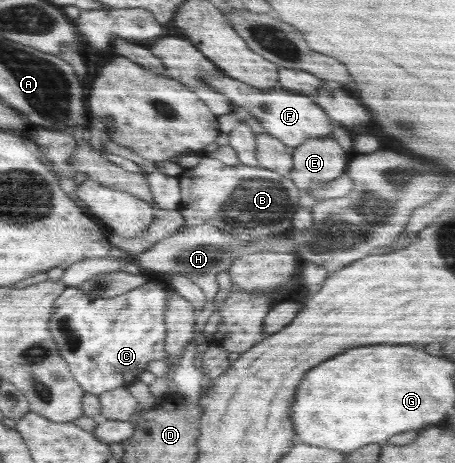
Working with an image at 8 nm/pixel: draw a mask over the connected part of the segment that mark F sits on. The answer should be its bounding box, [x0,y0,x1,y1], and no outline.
[202,72,335,148]

